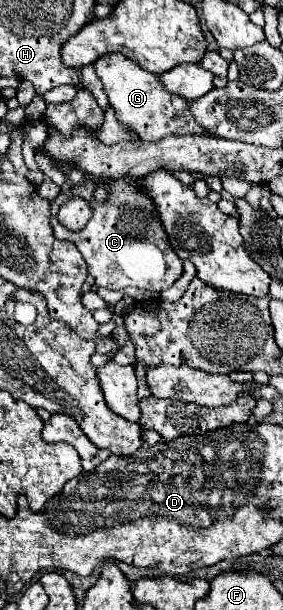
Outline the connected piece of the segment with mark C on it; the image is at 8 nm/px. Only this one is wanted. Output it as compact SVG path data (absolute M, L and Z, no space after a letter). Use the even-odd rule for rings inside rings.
M87 179L81 187L71 187L67 193L59 193L51 201L53 235L57 239L73 241L77 245L77 249L83 253L89 265L89 275L97 281L97 287L115 291L137 287L157 293L169 289L181 277L183 263L177 257L177 253L169 247L169 239L165 235L165 229L161 227L161 219L157 219L157 209L153 207L153 201L147 199L149 195L145 195L145 191L137 187L137 183L113 181L113 199L109 199L109 203L97 203L97 199L93 199L95 189L97 181ZM71 195L87 199L93 209L93 219L79 233L67 231L61 223L57 223L57 211L61 203L65 203Z

